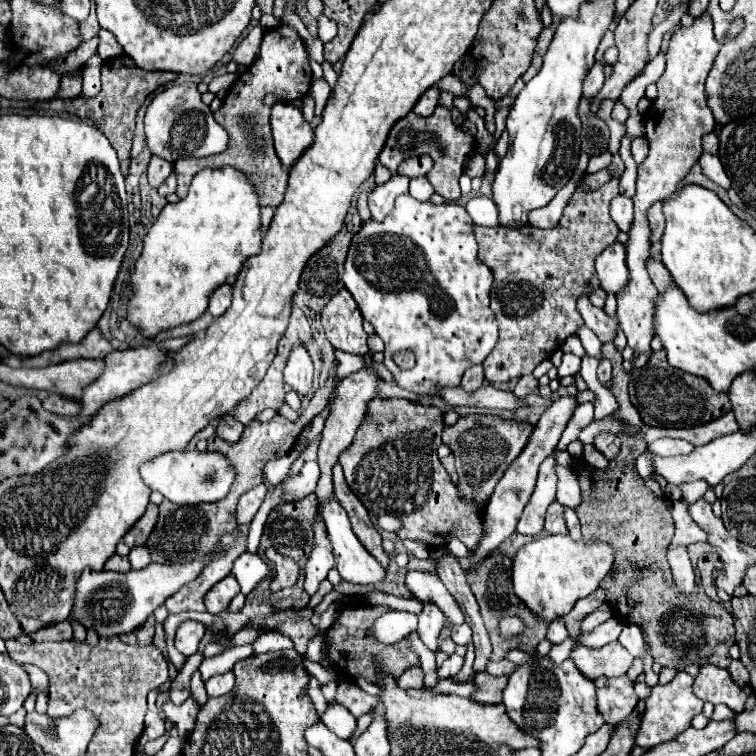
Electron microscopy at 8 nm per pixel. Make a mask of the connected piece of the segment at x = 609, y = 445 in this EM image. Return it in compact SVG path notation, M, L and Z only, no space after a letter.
M603 433L603 435L599 435L599 437L595 439L593 445L611 461L611 459L617 457L617 453L619 453L619 449L621 449L621 439L615 437L615 435Z

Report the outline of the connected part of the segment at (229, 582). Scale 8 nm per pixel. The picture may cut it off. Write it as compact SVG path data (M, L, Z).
M229 575L223 581L219 581L207 595L205 595L205 607L209 613L219 615L225 611L231 603L231 599L239 593L239 583L235 583L235 577Z

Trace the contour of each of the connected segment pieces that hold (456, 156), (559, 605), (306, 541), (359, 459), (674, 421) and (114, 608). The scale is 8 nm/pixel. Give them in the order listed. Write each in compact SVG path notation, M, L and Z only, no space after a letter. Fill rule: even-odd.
M437 107L433 115L429 117L421 117L421 115L413 115L409 113L407 117L403 117L401 121L397 121L387 137L387 143L379 155L379 161L391 171L397 173L397 167L401 165L401 161L409 155L429 155L433 159L433 169L427 173L429 183L435 187L435 193L439 193L441 197L445 197L447 201L455 201L459 199L461 191L459 191L459 177L463 175L463 163L467 159L467 155L471 155L475 149L475 139L461 131L461 127L457 127L451 119L451 111L447 111L445 107ZM445 147L445 153L441 153L439 149Z
M549 535L543 539L535 539L531 543L525 543L517 555L513 557L513 587L515 587L515 595L529 607L529 611L533 611L535 615L543 617L545 621L553 621L557 617L567 615L575 601L581 597L591 595L593 591L599 589L599 583L605 579L605 575L609 573L613 565L613 549L607 547L605 543L591 543L585 545L583 541L573 541L569 535Z
M309 495L303 501L277 505L265 523L259 551L275 547L281 555L295 559L301 569L307 563L313 541L313 523L317 511L317 497Z
M375 397L371 399L371 407L367 407L367 415L371 415L371 419L367 419L367 423L361 423L353 443L343 451L343 455L339 455L345 479L351 491L359 497L359 501L363 505L385 505L387 513L401 517L403 527L397 533L401 539L423 539L429 541L431 547L441 547L447 543L447 535L459 529L457 537L465 543L469 551L479 547L479 537L483 535L481 505L469 505L461 501L457 487L453 485L451 477L437 457L437 447L441 445L443 433L443 413L433 405L423 407L407 399Z
M663 349L655 351L647 365L631 371L629 397L639 411L643 423L653 427L697 427L731 411L731 401L727 393L715 393L705 379L673 369L667 363L667 355Z
M211 555L197 559L187 565L157 565L149 563L143 569L129 569L127 573L115 571L83 571L75 591L75 603L69 615L69 621L81 623L87 631L93 629L99 637L113 637L131 633L147 621L147 617L165 603L167 597L177 593L185 583L193 581L201 569L207 565Z

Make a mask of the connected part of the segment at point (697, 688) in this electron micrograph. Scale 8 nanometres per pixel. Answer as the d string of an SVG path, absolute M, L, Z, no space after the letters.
M705 665L705 667L701 667L701 673L695 679L693 693L703 701L711 701L715 705L723 703L731 711L741 713L741 711L745 711L747 697L753 691L749 687L739 687L731 679L727 669L721 669L715 665Z

